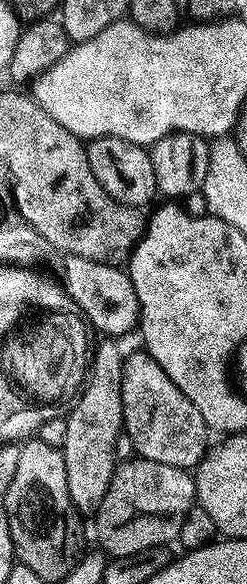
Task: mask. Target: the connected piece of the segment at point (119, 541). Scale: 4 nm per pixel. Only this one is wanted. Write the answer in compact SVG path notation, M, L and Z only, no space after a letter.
M140 456L122 461L113 472L107 496L95 507L97 542L102 546L98 547L113 558L126 558L147 548L176 543L196 496L197 483L188 470Z

